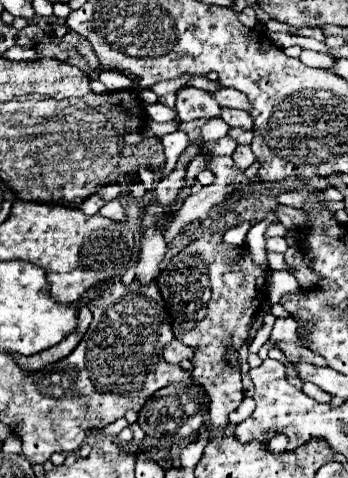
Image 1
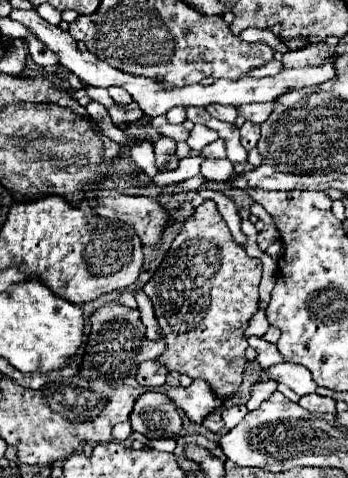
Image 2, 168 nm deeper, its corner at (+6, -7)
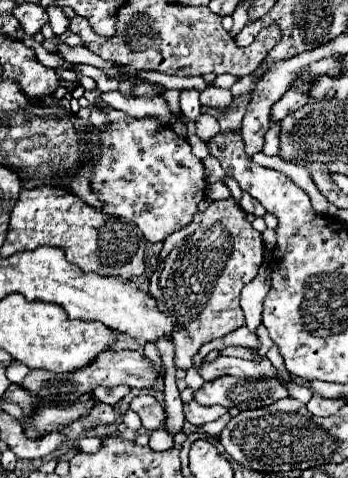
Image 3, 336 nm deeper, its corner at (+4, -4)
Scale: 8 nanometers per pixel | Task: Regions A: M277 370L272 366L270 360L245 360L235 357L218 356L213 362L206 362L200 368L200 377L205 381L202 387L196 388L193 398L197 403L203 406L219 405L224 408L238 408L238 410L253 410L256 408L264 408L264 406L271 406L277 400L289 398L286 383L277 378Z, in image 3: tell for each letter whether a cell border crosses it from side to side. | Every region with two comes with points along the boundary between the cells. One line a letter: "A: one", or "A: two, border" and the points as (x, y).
A: two, border (276, 378), (246, 378), (226, 374), (210, 381), (205, 381)

